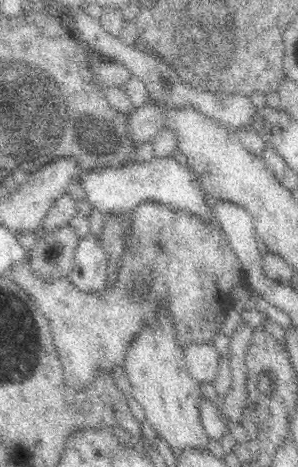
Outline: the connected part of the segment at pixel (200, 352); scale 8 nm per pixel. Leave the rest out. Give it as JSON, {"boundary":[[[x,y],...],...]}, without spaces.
{"boundary":[[[191,341],[184,347],[184,362],[186,363],[189,375],[197,382],[211,383],[217,372],[217,350],[210,342]]]}

